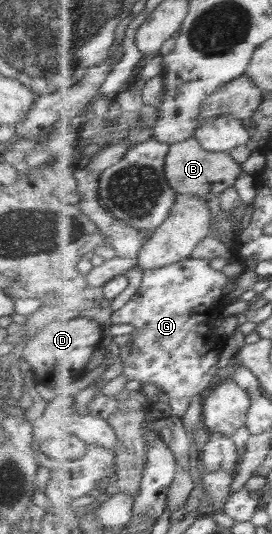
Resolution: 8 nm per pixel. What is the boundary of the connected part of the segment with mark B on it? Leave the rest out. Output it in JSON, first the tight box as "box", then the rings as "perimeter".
{"box":[166,137,244,202],"perimeter":[[[197,137],[174,144],[166,163],[168,180],[179,195],[200,195],[209,202],[218,198],[229,187],[235,187],[237,180],[244,172],[243,164],[238,162],[230,151],[206,150]]]}

